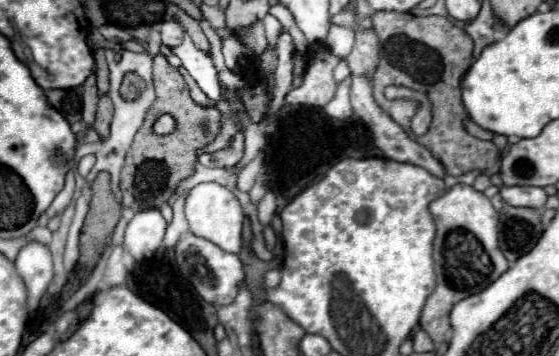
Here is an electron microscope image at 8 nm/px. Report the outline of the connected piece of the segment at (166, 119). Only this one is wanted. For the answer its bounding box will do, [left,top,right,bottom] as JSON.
[153,114,175,136]

